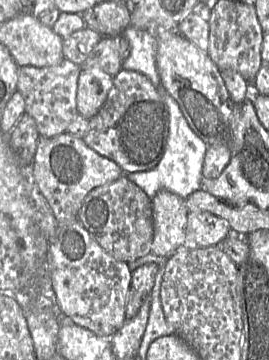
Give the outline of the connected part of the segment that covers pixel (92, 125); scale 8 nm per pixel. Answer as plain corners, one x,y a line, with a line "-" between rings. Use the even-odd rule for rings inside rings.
121,69
113,78
113,86
102,108
89,119
88,132
82,139
101,156
118,164
125,173
146,171
153,169
163,155
168,122
168,109
159,90
143,74

